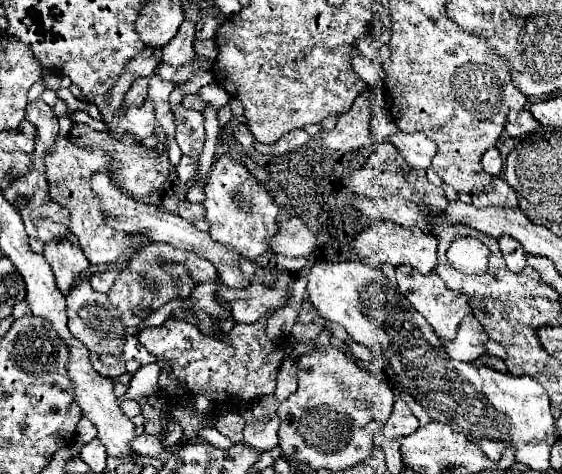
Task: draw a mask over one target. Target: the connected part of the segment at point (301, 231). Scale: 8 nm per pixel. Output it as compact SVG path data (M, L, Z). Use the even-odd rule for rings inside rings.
M294 217L278 225L278 235L272 237L270 249L286 257L308 257L316 249L316 237L298 217Z

